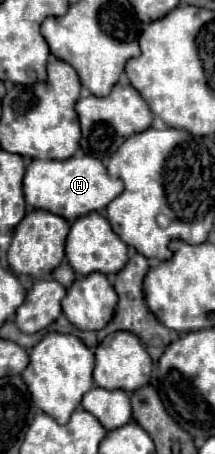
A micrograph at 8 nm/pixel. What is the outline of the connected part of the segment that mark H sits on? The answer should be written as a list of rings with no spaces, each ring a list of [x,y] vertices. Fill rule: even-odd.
[[[82,156],[82,158],[68,158],[64,162],[32,160],[30,166],[26,168],[22,188],[24,188],[26,204],[30,204],[32,208],[48,210],[72,222],[78,216],[106,208],[108,202],[112,202],[112,198],[116,198],[124,190],[124,182],[110,178],[104,164],[98,158]]]

